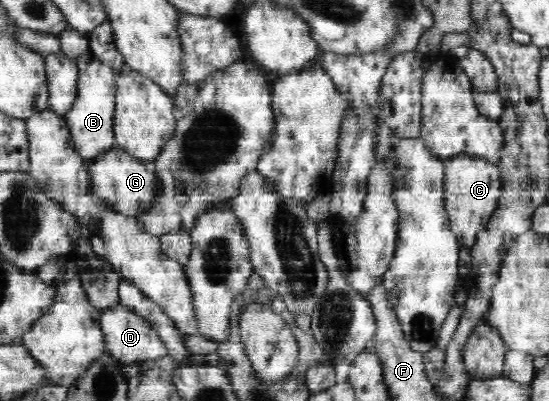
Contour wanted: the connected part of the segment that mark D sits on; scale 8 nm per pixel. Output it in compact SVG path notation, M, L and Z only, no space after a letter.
M123 305L103 312L100 323L103 333L105 333L105 343L108 344L110 355L123 364L139 363L149 359L155 360L172 354L172 350L163 341L159 331Z

